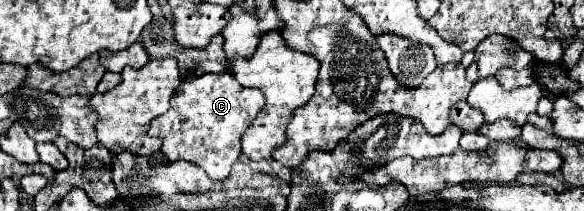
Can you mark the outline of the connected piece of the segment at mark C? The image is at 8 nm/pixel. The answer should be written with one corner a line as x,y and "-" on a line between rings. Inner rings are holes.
203,74
203,78
181,82
171,96
167,114
152,120
148,135
161,138
161,154
167,160
187,160
207,172
211,180
223,180
241,156
241,136
263,110
265,98
257,88
239,86
227,74
-
165,130
165,132
161,132

